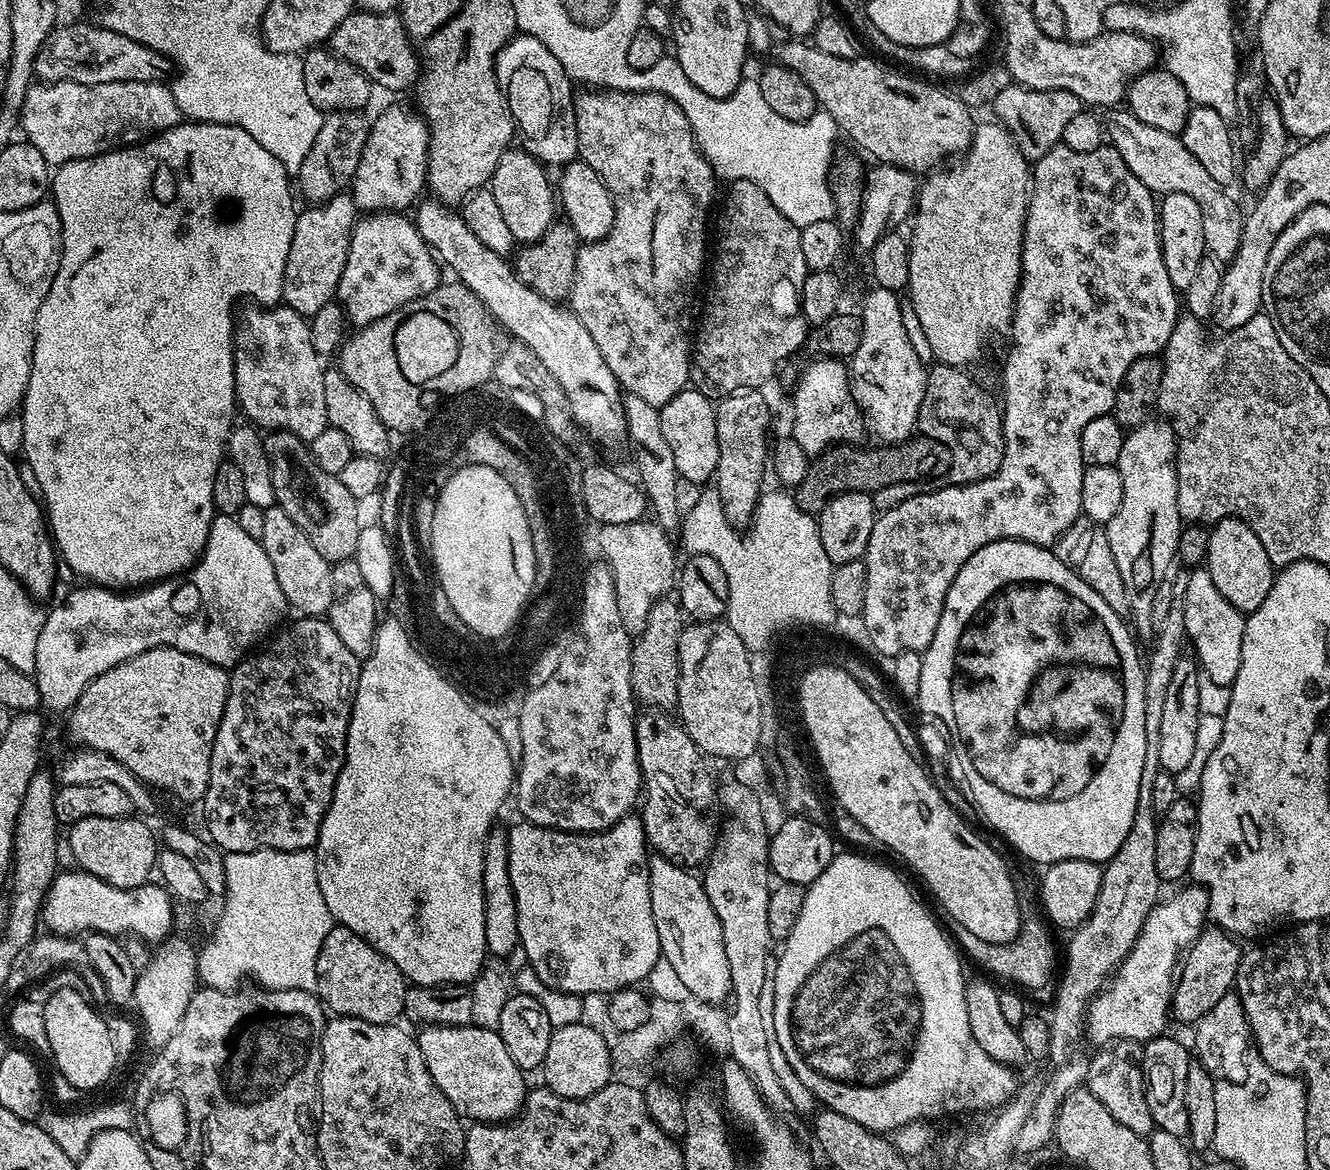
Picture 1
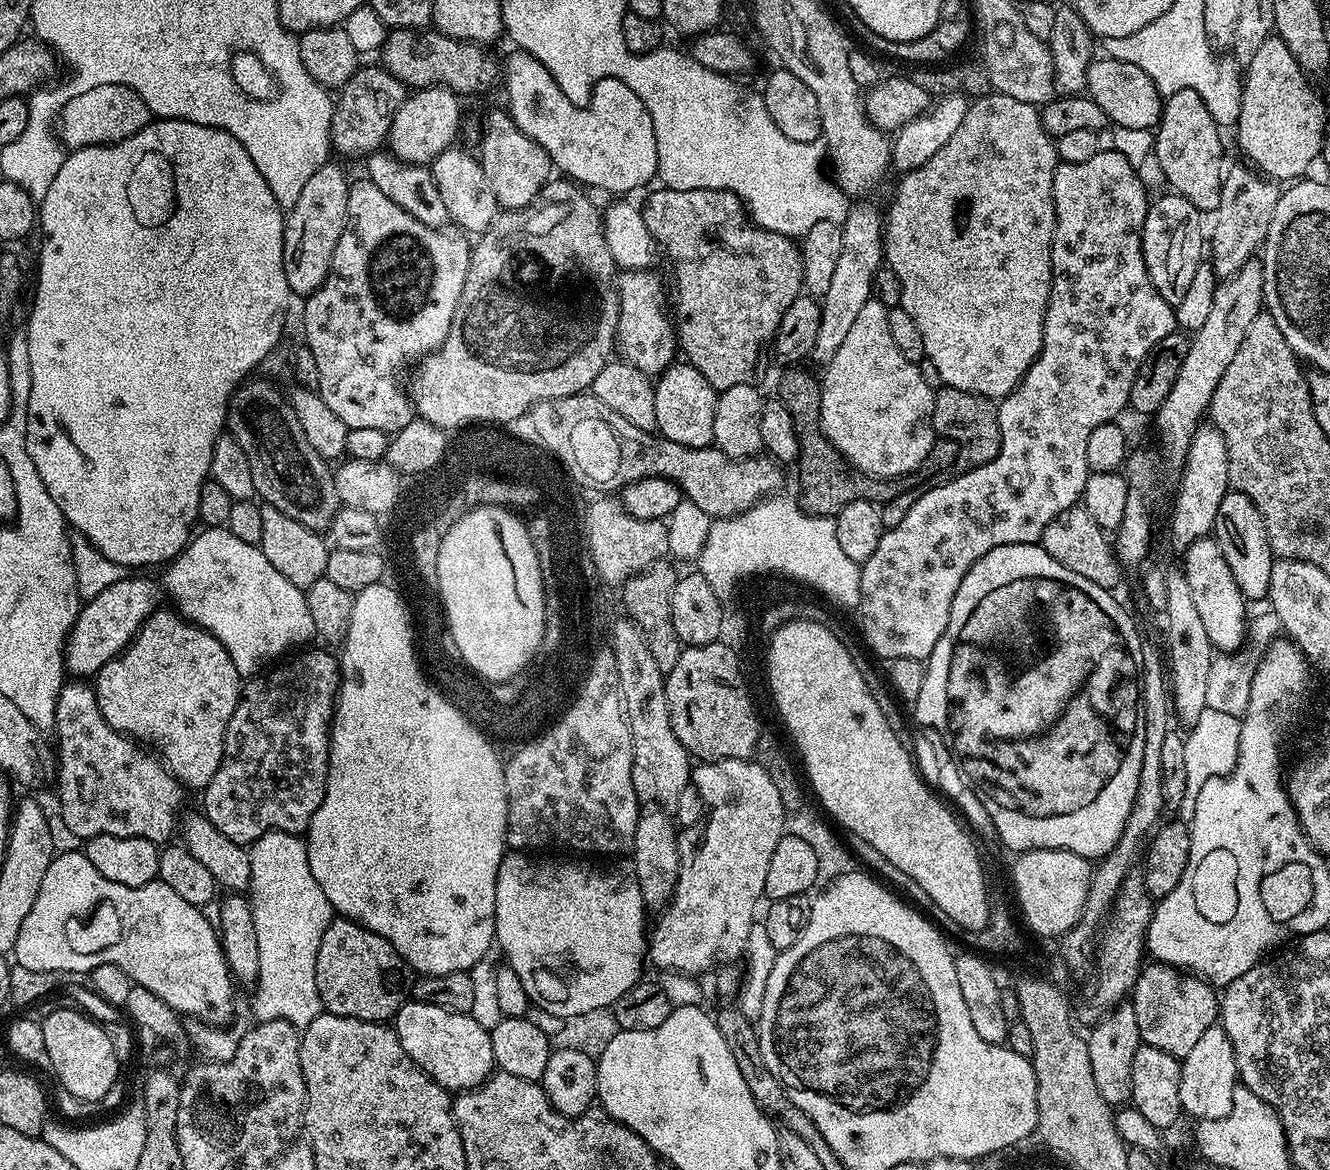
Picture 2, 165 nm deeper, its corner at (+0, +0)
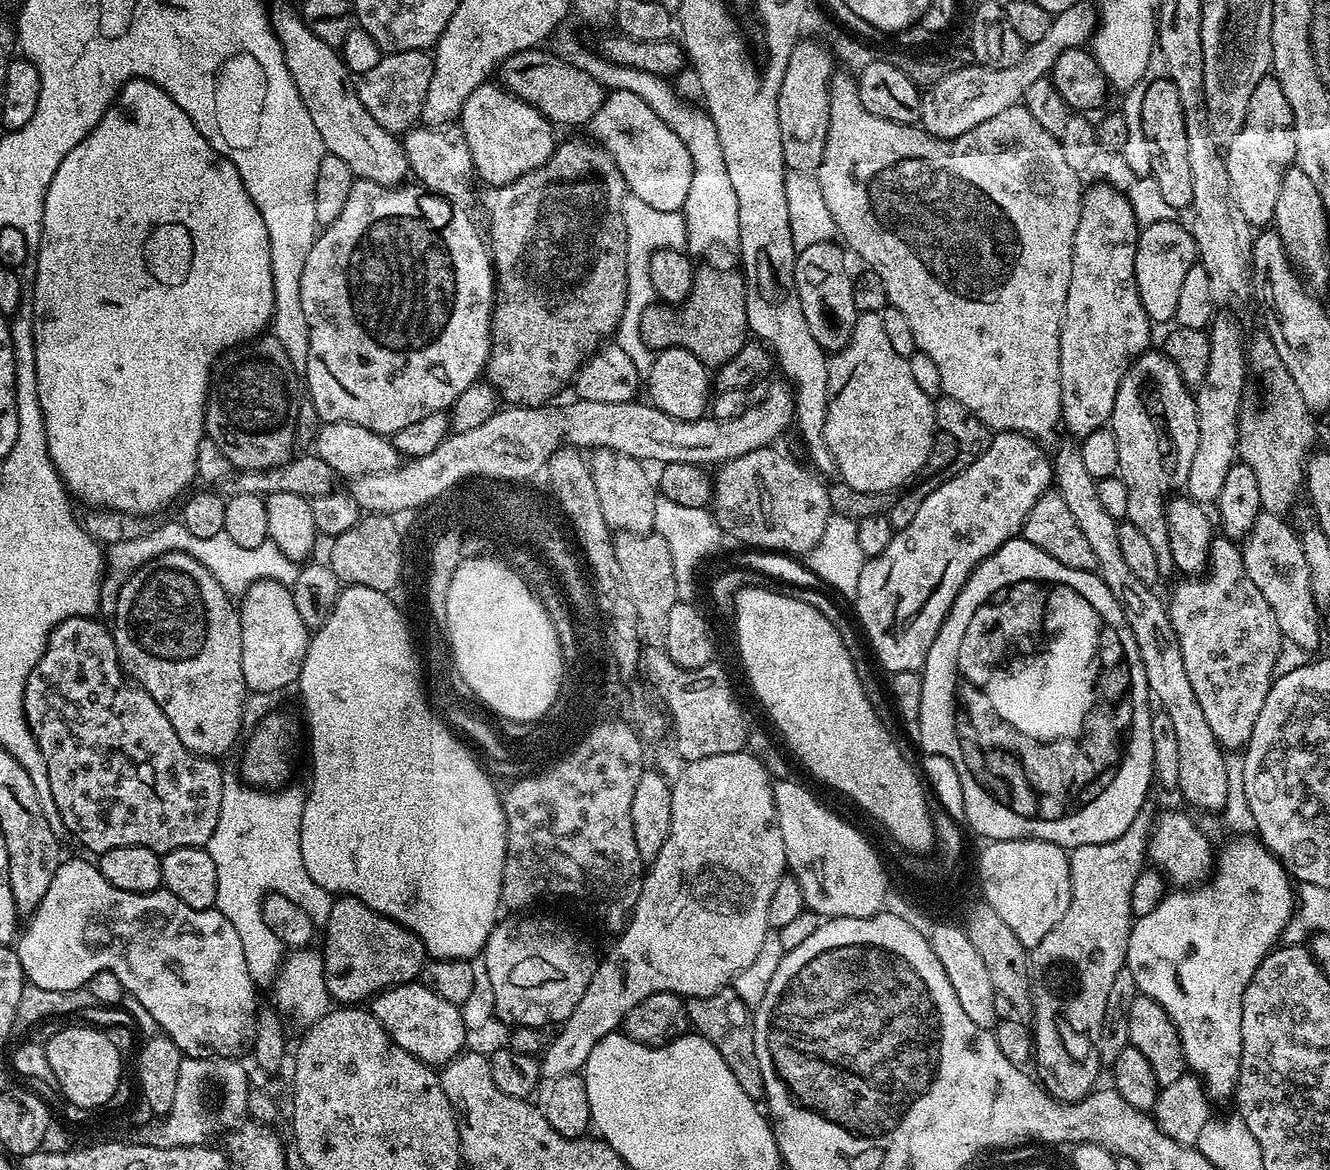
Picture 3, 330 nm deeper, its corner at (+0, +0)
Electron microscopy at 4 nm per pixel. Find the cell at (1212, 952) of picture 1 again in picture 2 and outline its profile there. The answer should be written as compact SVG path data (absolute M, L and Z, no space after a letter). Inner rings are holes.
M1148 962L1137 974L1130 1003L1138 1017L1141 1041L1158 1050L1166 1050L1166 1054L1183 1058L1194 1050L1198 1038L1217 1023L1221 1001L1217 989L1207 980L1185 975L1181 969L1172 968L1169 964Z

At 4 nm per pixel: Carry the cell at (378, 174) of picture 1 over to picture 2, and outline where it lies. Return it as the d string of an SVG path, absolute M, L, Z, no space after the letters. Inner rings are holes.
M422 88L413 91L408 99L402 102L402 106L392 119L386 141L391 155L396 156L405 164L431 165L432 161L438 158L438 154L442 154L447 148L453 147L455 140L452 139L460 132L460 103L462 103L461 97L449 88Z

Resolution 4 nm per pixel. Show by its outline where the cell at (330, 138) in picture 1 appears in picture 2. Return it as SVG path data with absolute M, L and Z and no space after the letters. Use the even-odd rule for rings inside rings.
M383 66L357 68L350 82L346 82L344 87L339 89L338 99L332 110L331 147L335 151L337 148L344 156L361 158L377 151L387 141L394 114L409 95L409 89L405 84L394 78L394 74L387 72Z

